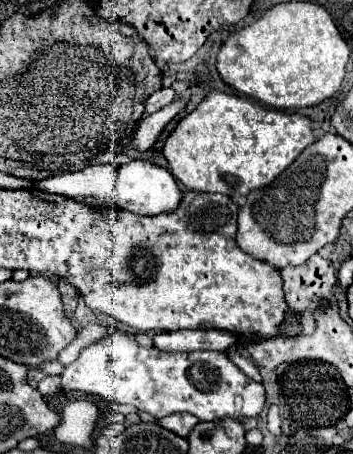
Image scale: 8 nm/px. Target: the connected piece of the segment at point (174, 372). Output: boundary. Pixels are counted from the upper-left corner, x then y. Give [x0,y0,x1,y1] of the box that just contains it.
[61,330,265,422]

